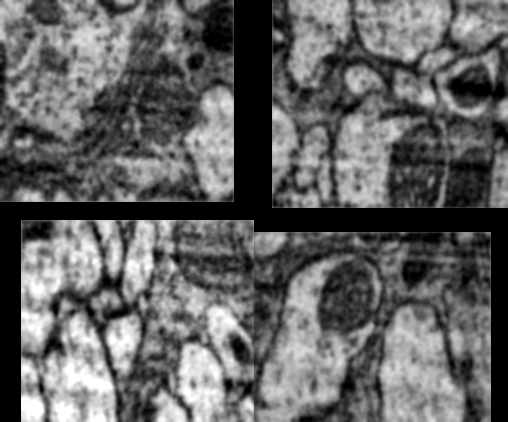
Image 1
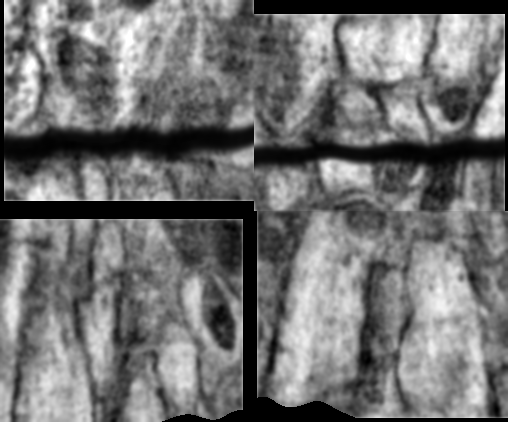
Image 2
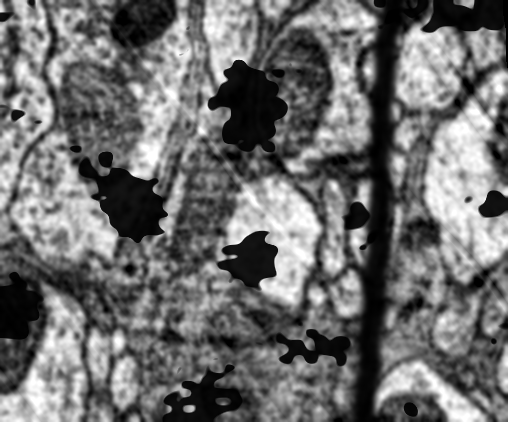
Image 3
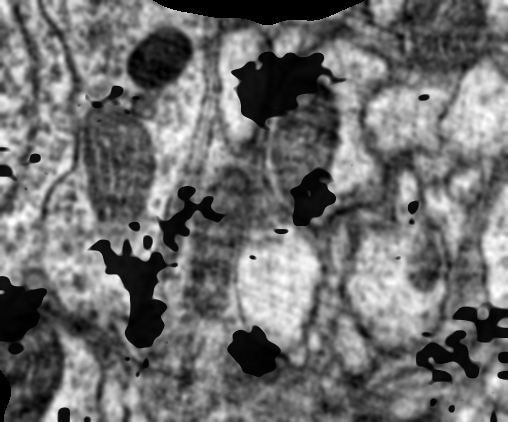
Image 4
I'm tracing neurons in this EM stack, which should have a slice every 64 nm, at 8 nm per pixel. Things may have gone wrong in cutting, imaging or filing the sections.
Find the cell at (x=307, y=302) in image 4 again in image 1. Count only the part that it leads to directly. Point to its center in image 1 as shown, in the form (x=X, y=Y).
(x=222, y=143)

